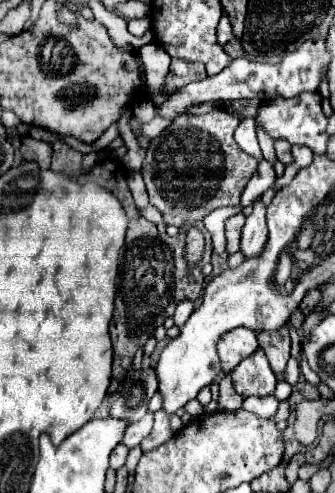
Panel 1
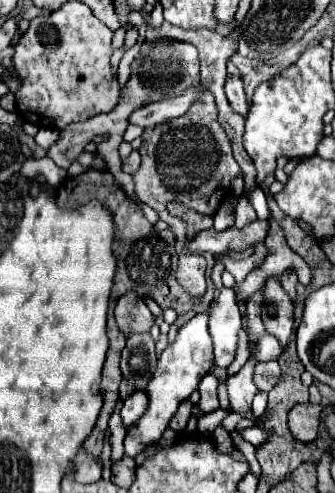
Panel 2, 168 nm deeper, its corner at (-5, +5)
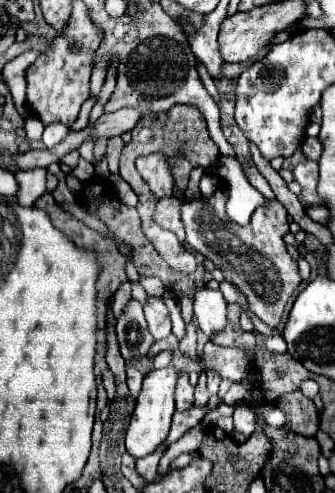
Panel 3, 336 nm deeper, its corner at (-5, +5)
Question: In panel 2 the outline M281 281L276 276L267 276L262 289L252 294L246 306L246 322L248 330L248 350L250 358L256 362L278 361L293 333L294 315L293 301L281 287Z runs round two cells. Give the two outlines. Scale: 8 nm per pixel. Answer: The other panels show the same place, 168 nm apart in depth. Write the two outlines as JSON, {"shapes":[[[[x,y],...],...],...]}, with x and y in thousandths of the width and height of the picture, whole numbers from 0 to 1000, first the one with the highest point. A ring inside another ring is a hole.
{"shapes":[[[[797,560],[782,578],[782,653],[803,677],[854,704],[875,675],[875,611],[824,560]]],[[[779,584],[752,596],[746,611],[731,621],[746,726],[764,734],[830,732],[854,704],[839,702],[833,690],[797,673],[782,653]]]]}

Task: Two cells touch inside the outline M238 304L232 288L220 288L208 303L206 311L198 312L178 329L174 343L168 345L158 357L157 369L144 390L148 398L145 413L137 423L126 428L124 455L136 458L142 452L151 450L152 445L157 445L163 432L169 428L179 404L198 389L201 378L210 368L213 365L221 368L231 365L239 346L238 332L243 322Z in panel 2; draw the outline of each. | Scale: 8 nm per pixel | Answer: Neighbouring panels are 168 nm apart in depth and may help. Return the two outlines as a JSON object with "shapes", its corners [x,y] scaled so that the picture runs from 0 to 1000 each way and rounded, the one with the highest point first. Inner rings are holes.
{"shapes":[[[[657,584],[645,600],[621,615],[621,667],[639,708],[639,740],[681,746],[701,726],[704,708],[713,702],[710,673],[722,665],[722,635],[713,629],[713,613],[690,584]]],[[[621,629],[591,633],[570,643],[540,667],[531,667],[528,682],[513,700],[501,700],[472,724],[469,748],[448,763],[433,799],[442,819],[421,850],[400,862],[376,868],[370,886],[370,923],[406,929],[424,917],[439,919],[454,903],[469,903],[487,876],[504,868],[510,854],[534,819],[591,789],[600,767],[624,755],[639,740],[639,708],[621,667]]]]}

